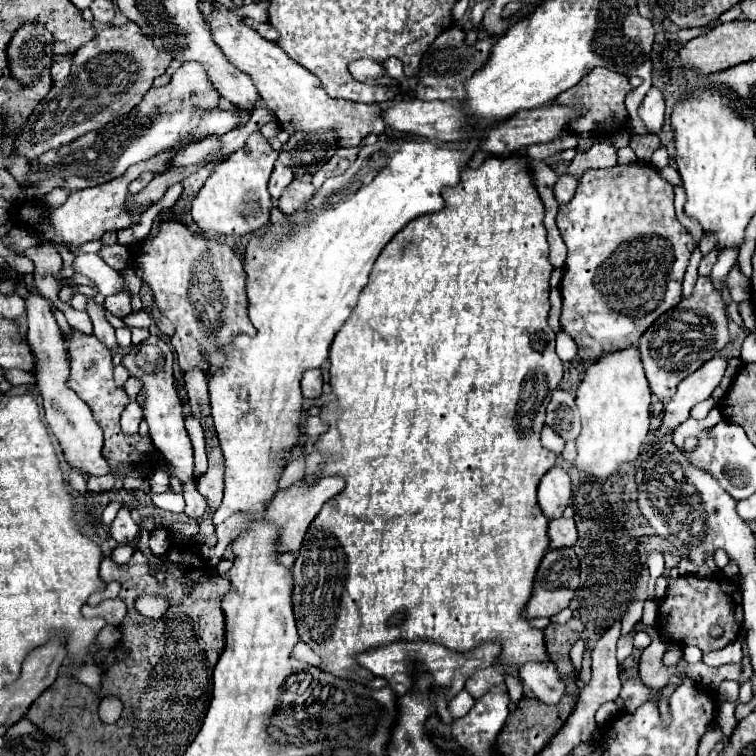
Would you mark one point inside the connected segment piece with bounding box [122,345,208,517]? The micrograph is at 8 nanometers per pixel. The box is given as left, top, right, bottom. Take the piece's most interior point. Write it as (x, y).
(162, 411)

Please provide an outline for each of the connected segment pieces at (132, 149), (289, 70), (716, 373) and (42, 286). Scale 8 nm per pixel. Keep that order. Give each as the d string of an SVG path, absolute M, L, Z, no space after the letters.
M198 61L182 63L168 85L152 87L144 99L120 119L120 123L108 123L102 127L102 131L82 135L82 139L76 139L70 143L70 147L50 151L48 155L42 155L38 163L32 163L32 177L28 181L32 189L28 189L28 199L42 199L54 187L66 187L74 191L106 183L124 175L124 171L134 163L194 143L196 139L192 137L192 131L200 125L202 113L216 109L218 101L220 93L208 79L206 67Z
M218 5L218 9L212 9L206 19L210 21L210 27L214 31L216 45L224 51L230 63L234 63L238 69L246 71L254 79L262 101L276 115L280 127L286 129L290 137L294 137L296 133L308 135L332 131L338 135L338 149L344 149L356 147L368 133L384 133L384 123L378 115L380 107L346 99L332 99L330 95L326 95L326 91L322 91L316 75L292 61L282 49L276 47L276 43L258 35L252 27L246 27L238 15Z
M716 353L710 361L706 361L698 371L690 373L678 385L676 395L666 403L662 427L656 433L658 441L662 441L666 433L670 433L676 425L680 425L688 417L694 403L700 403L702 399L712 395L712 391L716 389L716 385L720 383L720 379L726 371L726 365L728 365L726 359L728 359L728 355Z
M50 243L36 245L26 255L34 261L34 267L36 267L34 269L34 287L50 303L58 303L58 293L62 287L71 285L94 287L94 283L82 275L64 279L60 275L62 273L62 257Z

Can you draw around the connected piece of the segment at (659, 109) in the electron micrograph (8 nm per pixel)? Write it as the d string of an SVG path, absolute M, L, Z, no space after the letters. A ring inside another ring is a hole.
M652 87L638 107L638 117L646 125L648 133L658 133L664 125L664 97L662 91Z

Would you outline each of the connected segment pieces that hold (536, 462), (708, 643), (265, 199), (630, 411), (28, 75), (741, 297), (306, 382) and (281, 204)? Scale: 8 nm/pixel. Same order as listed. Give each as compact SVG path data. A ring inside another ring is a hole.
M490 157L478 169L462 171L462 183L458 183L458 187L442 191L442 195L446 199L446 205L440 213L422 215L410 221L382 249L370 273L368 285L358 297L358 305L352 309L352 315L346 319L346 323L340 327L332 341L328 371L332 395L336 401L322 405L320 411L320 419L328 425L328 431L318 437L318 441L314 443L314 451L324 455L326 461L320 463L320 469L312 477L312 483L320 481L322 477L338 475L346 481L346 487L322 507L322 511L312 521L312 531L306 531L304 545L312 545L314 541L318 541L318 549L298 551L296 563L292 567L292 603L298 635L322 659L320 669L340 679L350 679L350 673L360 673L360 681L356 681L360 685L368 685L368 677L372 675L368 669L358 665L356 655L380 645L398 641L432 641L444 645L450 651L468 653L484 643L500 643L502 651L498 659L486 669L478 669L464 685L464 689L472 697L482 697L492 687L504 685L508 675L518 675L518 669L524 663L548 661L544 631L532 627L530 619L526 619L522 611L532 597L536 571L550 547L548 519L538 507L536 487L540 477L556 465L556 455L542 447L540 431L544 427L546 403L550 401L552 391L560 385L564 369L560 357L554 351L556 335L548 325L548 277L554 267L548 261L548 241L542 223L544 205L530 179L528 163L516 159L500 161L496 157ZM396 615L402 615L400 623L390 625Z
M682 575L668 583L666 597L660 603L660 631L662 639L670 639L678 645L696 645L702 653L724 649L738 637L742 625L742 607L738 585L722 579L702 579L696 575ZM672 605L672 607L670 607ZM720 625L724 629L722 637L712 637L710 629Z
M252 133L246 145L234 151L214 173L206 179L204 187L192 201L192 219L196 227L206 237L220 235L248 235L268 225L272 197L268 193L268 179L272 175L278 151L270 147L270 143L260 135Z
M628 347L610 355L602 355L600 361L592 363L586 369L586 377L578 385L576 393L576 405L580 411L580 421L582 421L582 431L576 437L576 461L574 467L586 475L598 477L598 479L608 479L618 473L622 463L632 463L640 451L642 451L642 441L648 433L650 425L650 387L646 381L646 375L642 371L640 355L636 347Z
M26 21L16 29L6 49L10 77L24 87L38 81L46 65L60 61L60 57L52 53L52 47L54 39L46 25L40 21Z
M732 269L732 271L728 273L724 285L726 285L732 301L736 301L736 303L746 301L746 299L750 297L750 283L748 283L748 279L746 279L738 269Z
M310 369L302 377L302 393L304 397L318 397L322 393L322 369Z
M294 179L294 183L290 183L290 187L286 187L282 197L278 199L278 209L286 217L294 215L314 197L314 193L316 193L316 189L312 183L302 183L302 181Z

